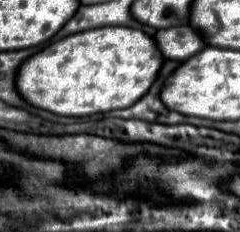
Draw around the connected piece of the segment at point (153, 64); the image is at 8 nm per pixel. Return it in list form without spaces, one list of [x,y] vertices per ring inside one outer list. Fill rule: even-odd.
[[[98,27],[54,41],[36,55],[32,55],[32,59],[28,59],[24,67],[20,67],[20,79],[16,79],[16,87],[20,87],[20,95],[24,95],[28,103],[32,103],[38,109],[52,111],[56,115],[84,117],[92,113],[108,113],[116,109],[126,109],[140,101],[154,85],[164,61],[166,59],[158,49],[154,37],[150,37],[142,29]]]

